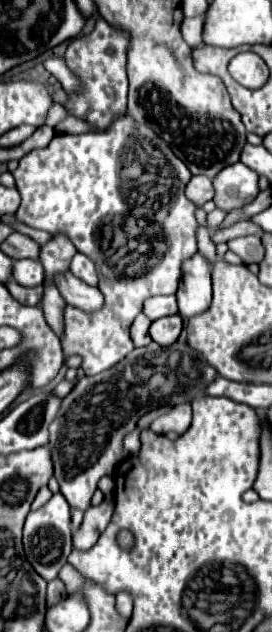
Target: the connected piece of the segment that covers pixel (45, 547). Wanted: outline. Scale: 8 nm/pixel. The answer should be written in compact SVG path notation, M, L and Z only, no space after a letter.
M61 492L53 494L53 498L41 506L35 512L29 512L25 528L23 528L23 548L25 556L35 568L39 576L43 576L47 582L57 578L61 566L67 562L67 556L71 552L71 514L69 514L69 504L63 498Z

